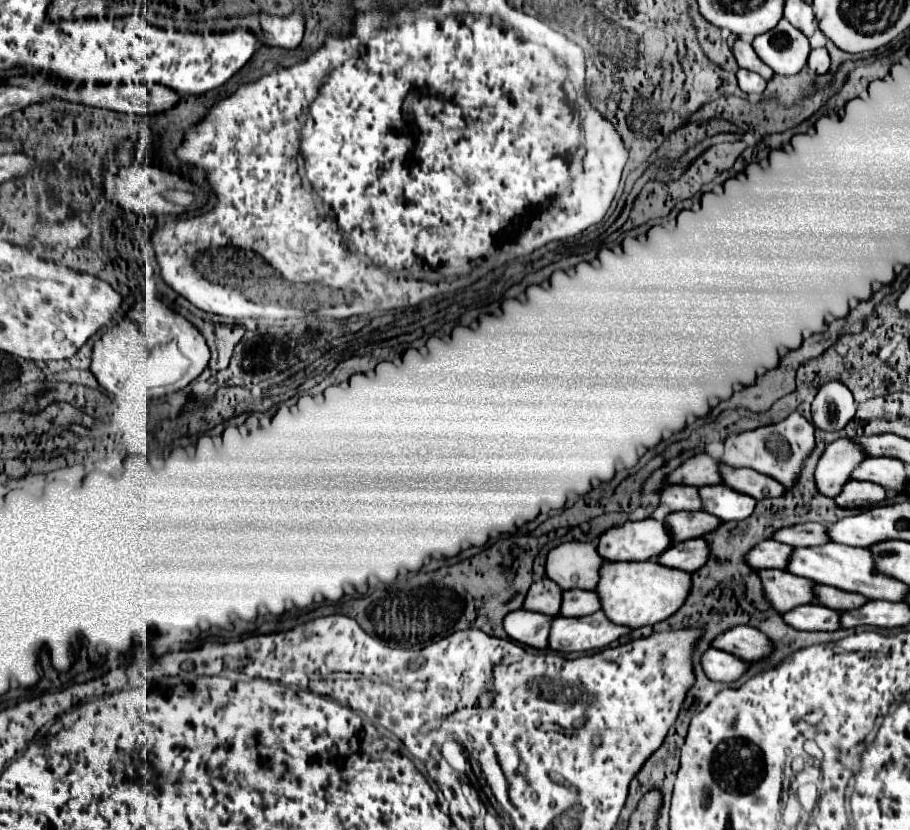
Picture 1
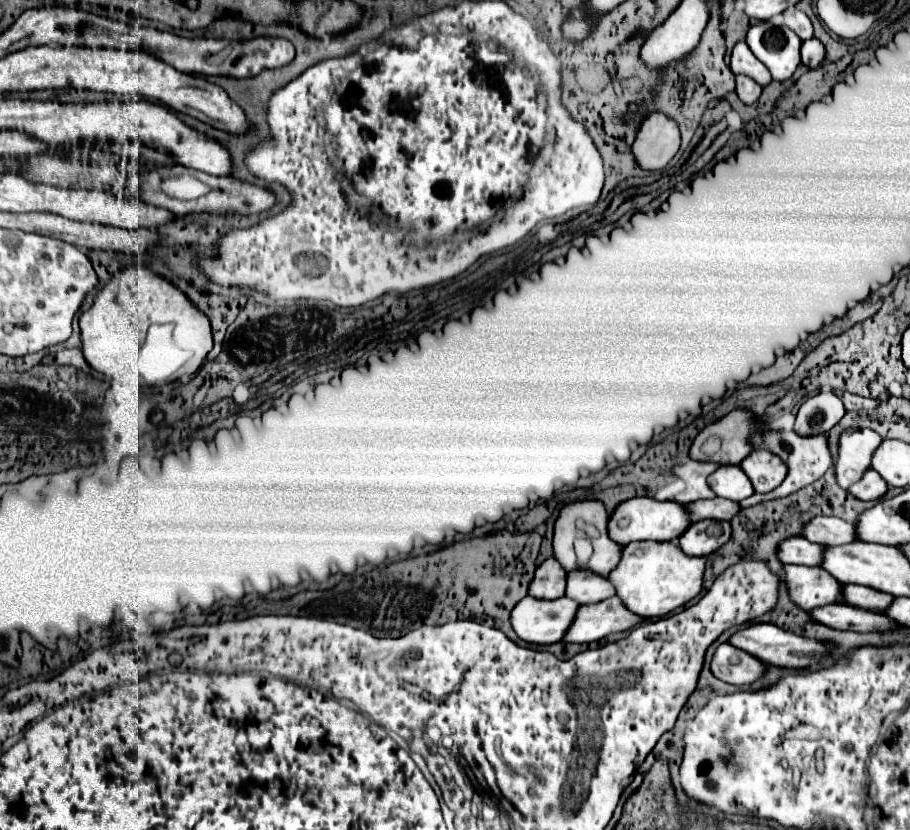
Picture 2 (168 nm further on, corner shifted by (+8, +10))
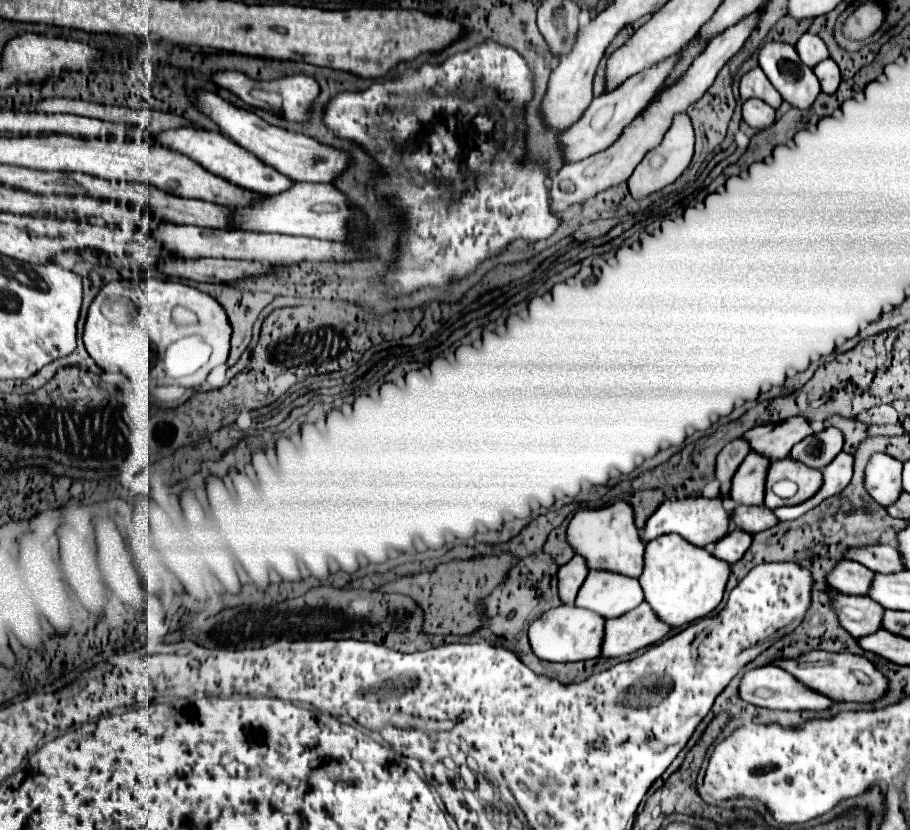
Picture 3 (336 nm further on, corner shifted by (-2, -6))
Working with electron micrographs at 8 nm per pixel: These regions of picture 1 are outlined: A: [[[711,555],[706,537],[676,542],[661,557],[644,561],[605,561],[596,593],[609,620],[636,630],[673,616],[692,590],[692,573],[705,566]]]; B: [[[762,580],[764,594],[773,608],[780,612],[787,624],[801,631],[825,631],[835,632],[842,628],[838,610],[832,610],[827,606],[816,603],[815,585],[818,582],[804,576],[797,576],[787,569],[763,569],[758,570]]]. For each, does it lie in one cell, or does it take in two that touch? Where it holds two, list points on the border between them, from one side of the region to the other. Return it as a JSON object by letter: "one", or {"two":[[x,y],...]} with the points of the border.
{"A":{"two":[[656,558],[664,565],[677,567],[691,573]]},"B":{"two":[[815,603],[799,605],[782,615]]}}

